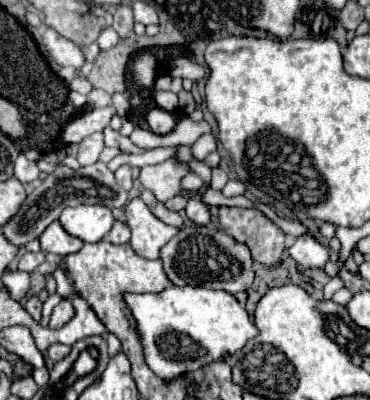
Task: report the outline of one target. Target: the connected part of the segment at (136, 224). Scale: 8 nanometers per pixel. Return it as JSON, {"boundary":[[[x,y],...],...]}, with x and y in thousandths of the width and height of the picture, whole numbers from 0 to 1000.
{"boundary":[[[359,495],[343,515],[343,565],[354,570],[354,620],[386,645],[430,645],[435,620],[484,580],[484,570],[457,565],[419,545],[381,495]]]}

